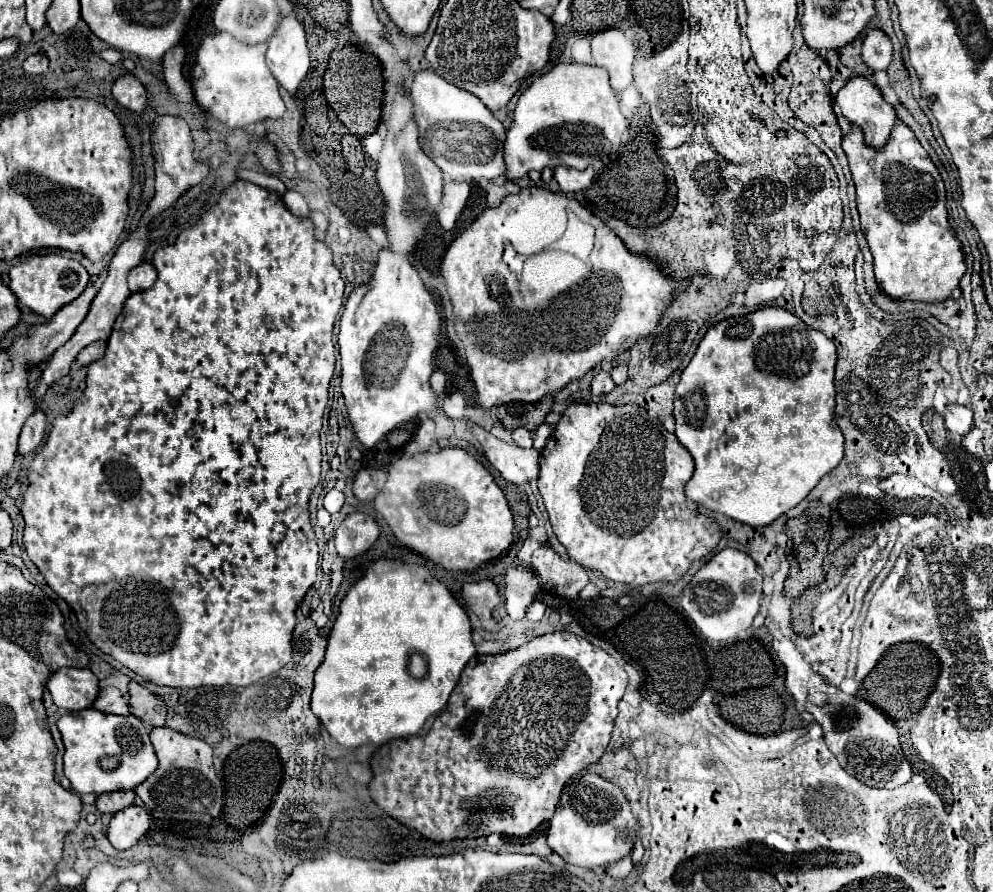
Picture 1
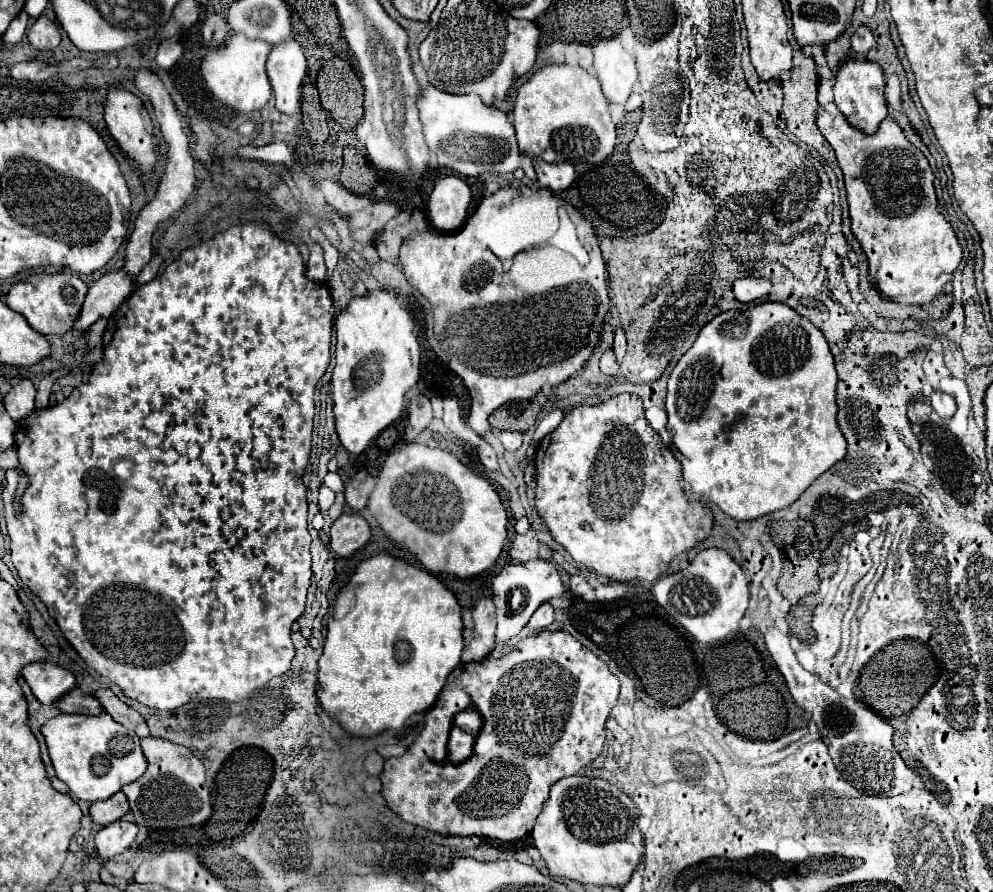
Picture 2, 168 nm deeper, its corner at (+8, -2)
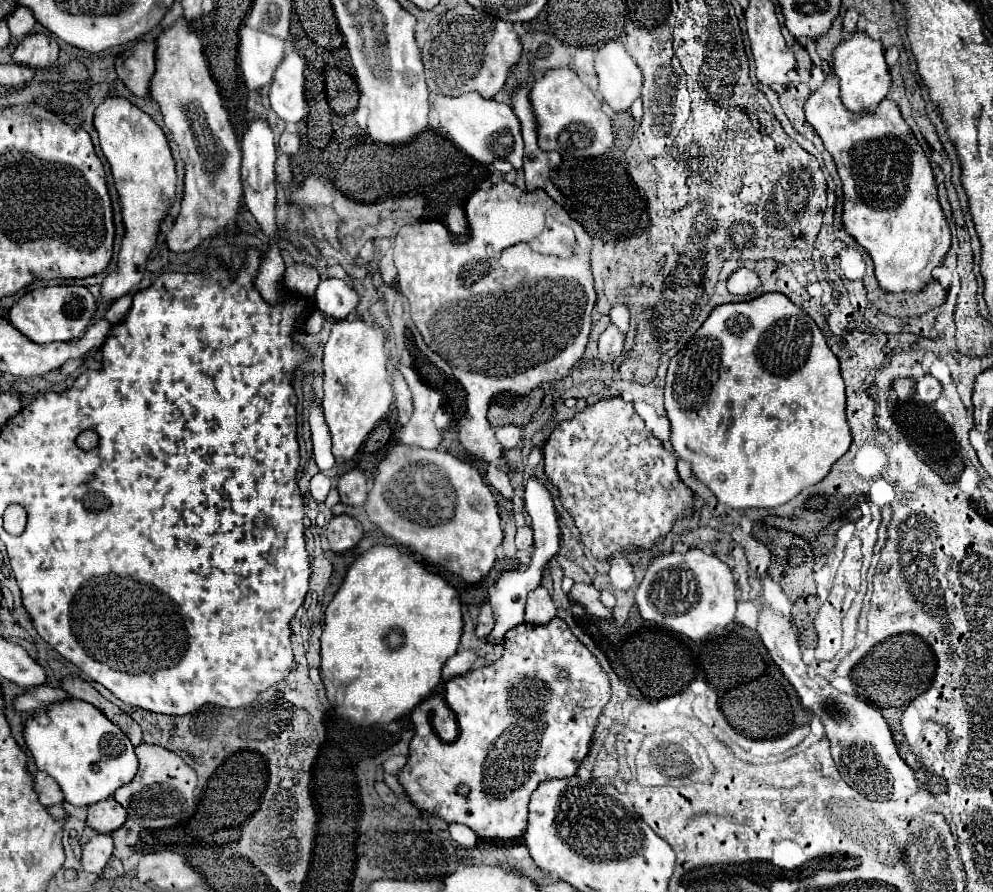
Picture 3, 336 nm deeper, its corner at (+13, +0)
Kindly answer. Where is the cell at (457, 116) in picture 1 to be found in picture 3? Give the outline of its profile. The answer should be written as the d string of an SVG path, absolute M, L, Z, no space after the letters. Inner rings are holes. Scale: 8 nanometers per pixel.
M466 93L460 97L436 97L430 125L434 131L446 135L454 145L458 145L478 163L490 165L496 159L506 159L514 165L514 169L522 169L524 143L518 119L506 103L484 99L478 93Z

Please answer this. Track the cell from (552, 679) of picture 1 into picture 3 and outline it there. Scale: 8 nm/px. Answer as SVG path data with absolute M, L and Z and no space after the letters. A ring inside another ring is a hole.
M554 617L552 621L548 621L546 625L530 625L530 623L520 623L518 627L510 629L504 637L504 655L488 665L488 667L482 667L482 669L476 669L476 671L468 671L466 675L460 675L460 677L454 677L450 681L444 683L444 701L448 703L448 707L454 711L456 715L456 721L458 721L458 739L454 743L444 743L436 733L434 729L430 727L430 711L422 707L414 709L412 711L412 723L414 723L414 739L410 743L410 757L408 757L408 763L406 767L400 771L400 785L406 789L408 797L412 799L412 803L420 809L420 811L430 811L432 815L438 815L442 817L444 821L448 823L464 823L468 825L478 837L486 837L486 839L514 839L514 837L520 837L526 829L526 819L528 819L528 801L530 801L530 795L534 793L534 789L542 783L542 781L548 781L548 779L566 779L566 777L572 777L582 759L588 755L588 749L590 749L590 739L592 739L592 733L596 729L596 723L598 723L598 717L604 709L604 705L608 703L612 691L610 691L610 681L606 677L606 673L602 671L600 663L596 661L596 657L588 651L588 647L584 643L578 643L578 639L574 639L572 631L568 629L566 621L562 621L560 617ZM460 783L466 783L470 787L470 795L468 797L460 797L456 793L456 787Z

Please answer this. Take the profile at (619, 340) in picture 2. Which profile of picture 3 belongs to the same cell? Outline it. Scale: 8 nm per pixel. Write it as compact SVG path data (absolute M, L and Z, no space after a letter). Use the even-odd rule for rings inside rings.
M616 305L616 307L612 307L610 317L612 317L612 323L614 323L622 333L628 331L628 325L630 325L630 311L628 311L626 305Z

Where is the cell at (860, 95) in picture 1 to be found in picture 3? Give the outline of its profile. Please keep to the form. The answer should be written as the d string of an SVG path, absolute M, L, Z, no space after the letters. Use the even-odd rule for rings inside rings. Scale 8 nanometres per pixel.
M864 31L850 33L850 37L834 49L834 73L840 79L842 103L854 113L874 109L880 99L888 95L892 83L892 75L884 59L884 45L876 39L870 39Z

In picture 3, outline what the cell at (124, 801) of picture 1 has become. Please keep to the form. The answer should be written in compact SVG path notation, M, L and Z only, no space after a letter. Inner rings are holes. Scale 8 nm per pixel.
M112 797L88 807L88 827L98 833L112 833L126 823L126 811Z

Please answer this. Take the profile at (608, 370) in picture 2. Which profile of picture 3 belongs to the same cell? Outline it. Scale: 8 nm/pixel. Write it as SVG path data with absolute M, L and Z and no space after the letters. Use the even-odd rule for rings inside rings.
M608 327L602 335L600 335L600 341L598 341L598 357L604 361L604 363L612 363L620 351L622 351L622 343L624 343L624 335L616 329L616 327Z

